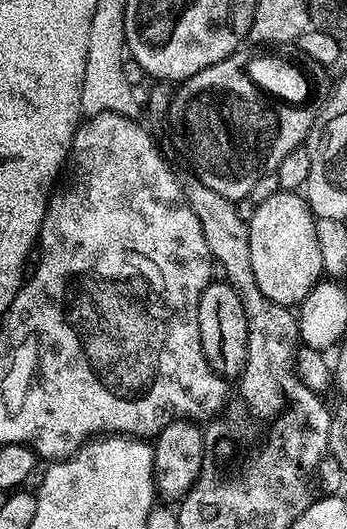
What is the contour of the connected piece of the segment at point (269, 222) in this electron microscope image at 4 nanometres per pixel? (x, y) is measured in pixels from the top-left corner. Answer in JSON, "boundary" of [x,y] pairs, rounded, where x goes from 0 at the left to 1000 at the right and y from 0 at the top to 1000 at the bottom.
{"boundary":[[[795,361],[790,372],[767,372],[767,380],[735,386],[726,414],[712,416],[720,448],[720,495],[732,501],[732,526],[744,529],[744,546],[816,580],[850,582],[893,554],[908,535],[925,533],[934,520],[928,478],[911,446],[911,414],[888,393],[888,380],[873,367],[850,361]]]}

